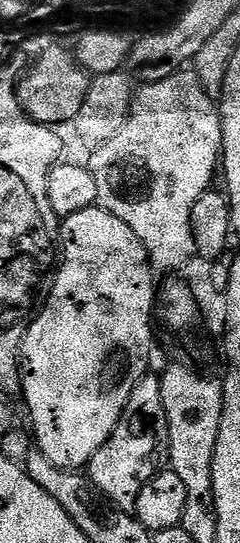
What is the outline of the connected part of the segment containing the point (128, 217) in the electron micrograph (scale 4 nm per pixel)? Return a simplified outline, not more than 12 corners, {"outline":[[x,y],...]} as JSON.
{"outline":[[193,70],[93,148],[97,206],[159,276],[195,262],[222,112]]}

